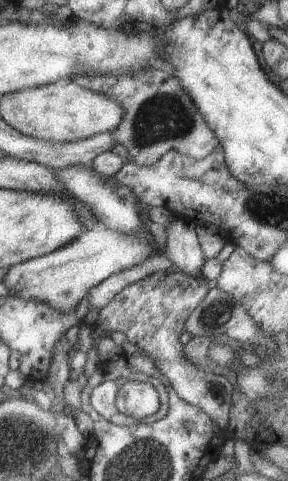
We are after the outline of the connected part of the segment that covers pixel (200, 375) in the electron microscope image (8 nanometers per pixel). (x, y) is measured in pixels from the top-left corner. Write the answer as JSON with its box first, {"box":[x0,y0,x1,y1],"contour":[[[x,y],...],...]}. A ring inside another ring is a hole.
{"box":[96,272,236,435],"contour":[[[155,272],[138,282],[128,284],[123,288],[104,308],[99,310],[96,326],[102,332],[112,333],[118,331],[127,336],[127,340],[134,342],[142,352],[146,353],[156,364],[158,370],[166,376],[169,389],[176,391],[186,402],[193,404],[196,408],[204,411],[217,424],[219,434],[229,435],[229,414],[232,399],[236,392],[225,375],[207,373],[192,364],[184,354],[184,345],[180,344],[180,335],[186,331],[185,324],[194,307],[206,296],[209,291],[208,280],[202,274],[195,277],[183,273]]]}

